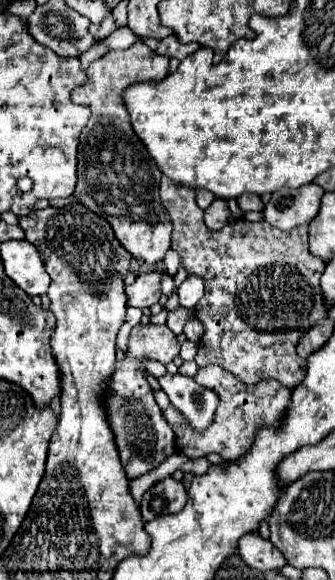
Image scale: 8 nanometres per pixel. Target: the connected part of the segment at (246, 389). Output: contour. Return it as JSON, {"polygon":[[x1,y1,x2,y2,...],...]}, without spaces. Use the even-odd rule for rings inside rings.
{"polygon":[[218,365,200,367,194,381,216,391,220,397,220,403,216,409,214,423,202,433,190,429,190,425,172,407,164,411,166,421,172,425,172,429,176,433,178,449,188,457,202,457,202,455,218,453,218,455,222,455,222,459,228,459,228,461,242,459,250,451,260,427,280,425,280,419,286,417,288,405,292,399,292,391,288,387,284,387,282,383,278,383,276,379,266,379,256,385,244,385,230,371,226,371]]}

